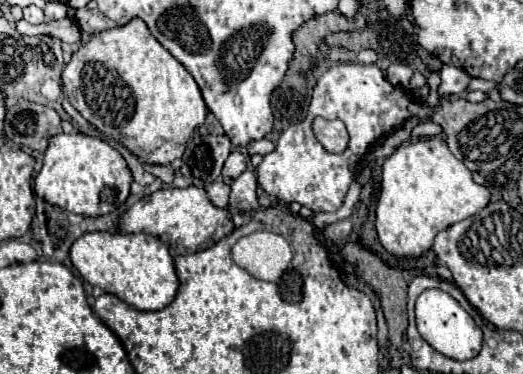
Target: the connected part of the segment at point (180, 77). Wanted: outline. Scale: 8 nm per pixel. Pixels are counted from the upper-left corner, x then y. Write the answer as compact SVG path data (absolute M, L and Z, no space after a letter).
M140 18L94 34L62 72L70 104L100 132L122 142L148 164L170 164L184 154L192 132L204 124L206 104L190 72L150 34Z

